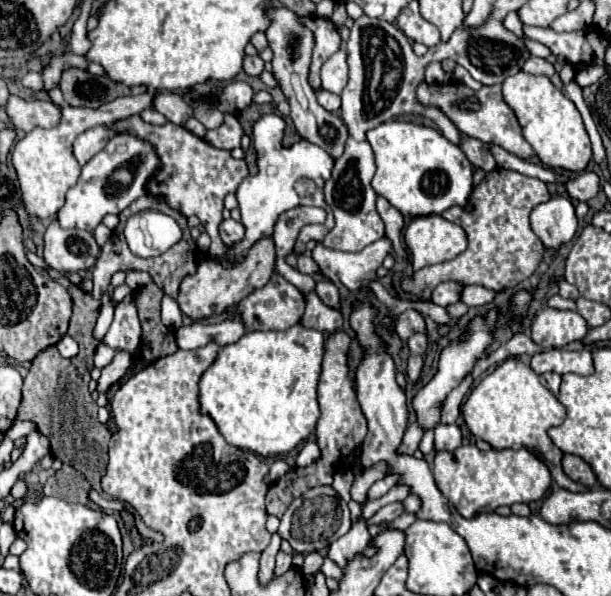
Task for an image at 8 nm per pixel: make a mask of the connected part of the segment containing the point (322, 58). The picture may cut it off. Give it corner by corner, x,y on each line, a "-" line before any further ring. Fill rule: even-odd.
304,16
300,18
302,26
308,26
314,34
314,52
312,52
312,64
310,64
310,74
308,74
308,84
314,90
320,90
320,66
330,58
338,48
340,48
340,34
336,26
330,20
324,18
314,18
314,16

